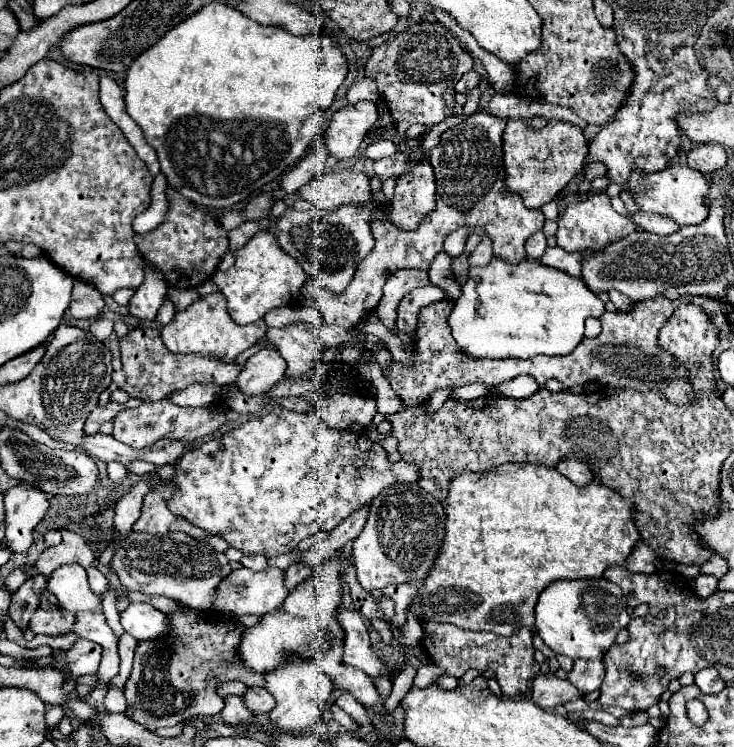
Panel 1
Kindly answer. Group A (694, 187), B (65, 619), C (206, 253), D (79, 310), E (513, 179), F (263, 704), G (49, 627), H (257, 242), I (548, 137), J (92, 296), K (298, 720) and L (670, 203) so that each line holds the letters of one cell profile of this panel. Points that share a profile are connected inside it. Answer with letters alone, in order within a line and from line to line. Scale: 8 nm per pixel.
A L
B G
C
D J
E I
F
H
K

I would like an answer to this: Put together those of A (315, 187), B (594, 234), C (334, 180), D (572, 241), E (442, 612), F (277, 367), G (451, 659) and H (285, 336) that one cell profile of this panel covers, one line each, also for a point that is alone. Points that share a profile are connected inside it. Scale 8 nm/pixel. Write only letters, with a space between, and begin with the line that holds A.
A C
B D
E
F
G
H

